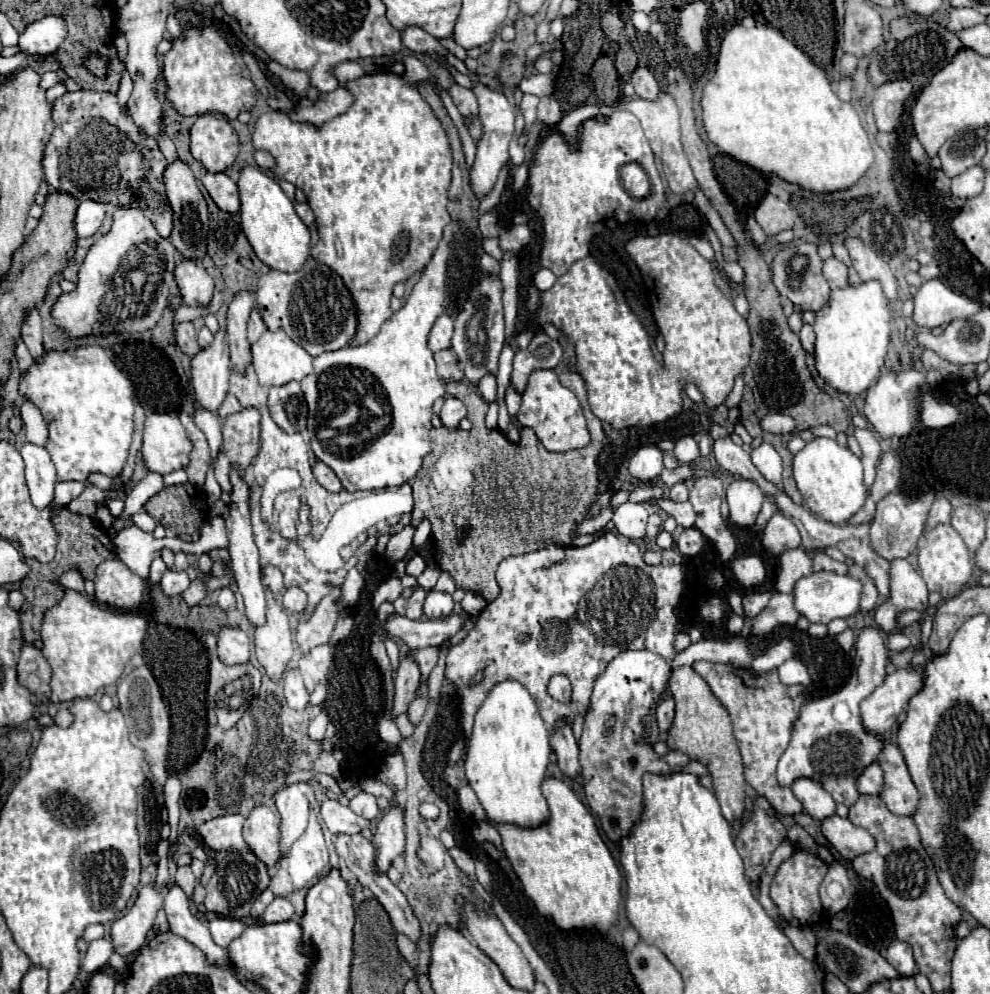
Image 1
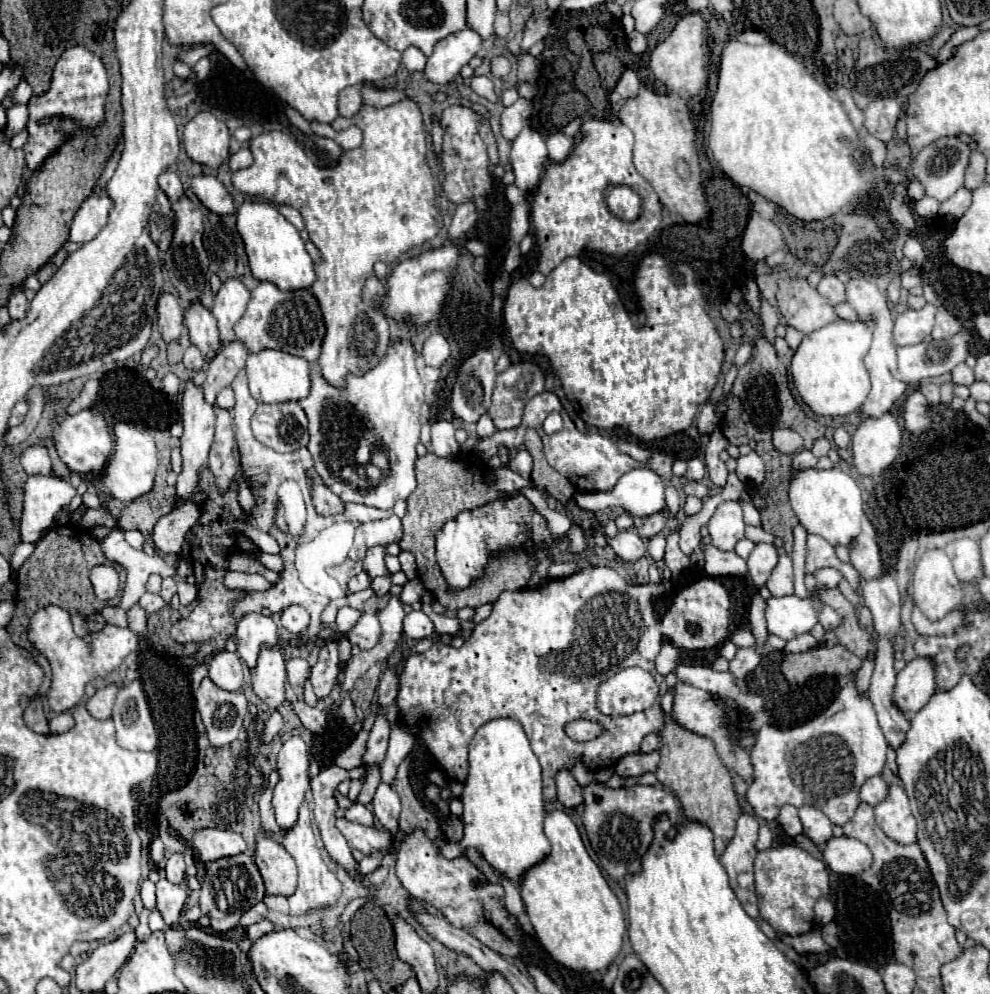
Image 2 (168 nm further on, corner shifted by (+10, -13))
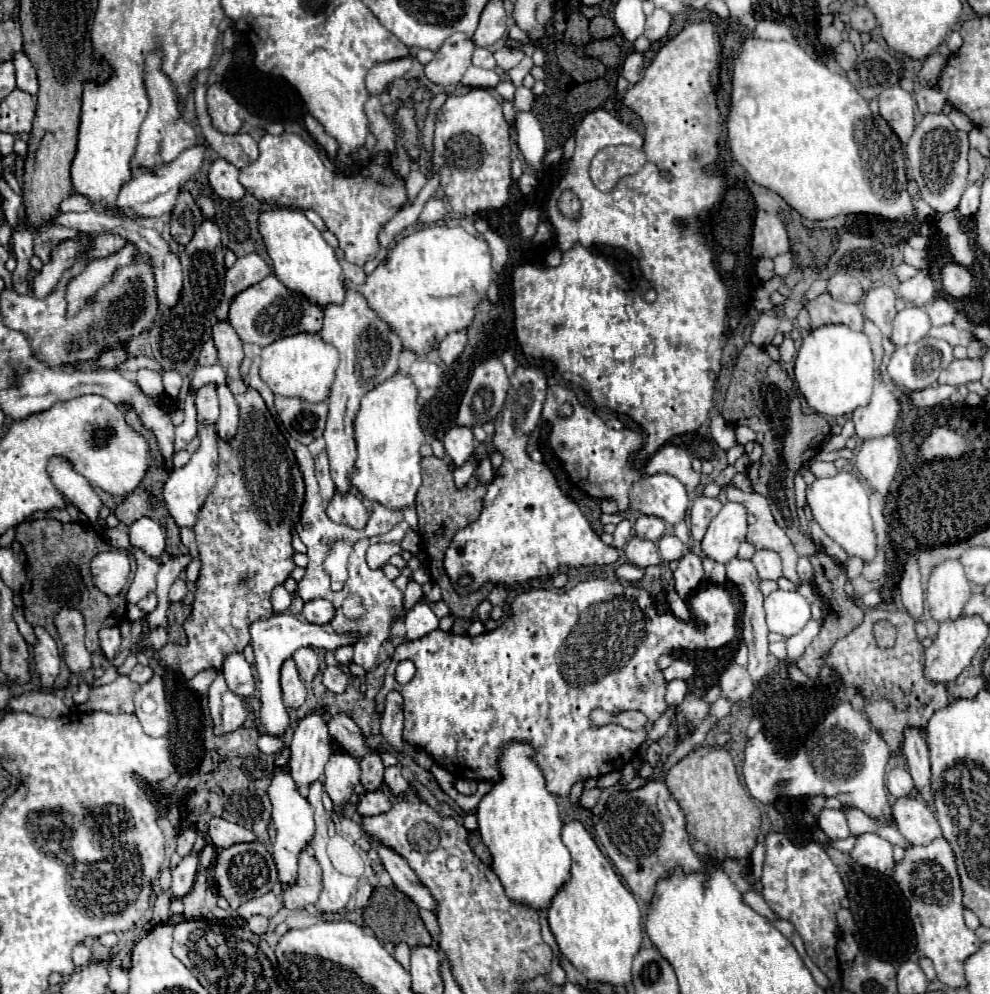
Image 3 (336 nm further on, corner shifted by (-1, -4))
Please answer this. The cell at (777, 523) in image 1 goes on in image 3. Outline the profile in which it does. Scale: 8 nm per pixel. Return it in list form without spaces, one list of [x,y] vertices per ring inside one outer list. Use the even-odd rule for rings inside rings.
[[[756,551],[752,557],[752,563],[754,563],[760,579],[778,581],[782,577],[780,557],[776,557],[776,553],[772,553],[772,551]]]

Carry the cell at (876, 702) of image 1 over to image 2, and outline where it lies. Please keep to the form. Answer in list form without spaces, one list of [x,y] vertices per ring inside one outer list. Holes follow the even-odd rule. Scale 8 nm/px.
[[[915,658],[897,674],[897,684],[893,690],[895,706],[911,716],[921,710],[935,692],[933,664],[929,658]]]

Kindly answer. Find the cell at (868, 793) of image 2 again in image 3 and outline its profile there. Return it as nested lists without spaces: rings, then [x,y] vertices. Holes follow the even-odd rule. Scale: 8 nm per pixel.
[[[894,767],[886,777],[886,787],[892,797],[908,797],[914,791],[914,781],[908,771]]]

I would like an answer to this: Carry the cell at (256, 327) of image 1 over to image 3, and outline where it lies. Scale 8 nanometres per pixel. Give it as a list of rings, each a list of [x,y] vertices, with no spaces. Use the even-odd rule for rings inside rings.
[[[206,385],[196,393],[196,413],[198,423],[212,425],[218,419],[218,397],[216,397],[216,385]]]

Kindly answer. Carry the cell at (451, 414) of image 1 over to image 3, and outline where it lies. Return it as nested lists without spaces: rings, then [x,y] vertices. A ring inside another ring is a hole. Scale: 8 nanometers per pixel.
[[[452,427],[444,437],[446,455],[452,459],[456,467],[462,467],[474,455],[474,435],[468,427]]]

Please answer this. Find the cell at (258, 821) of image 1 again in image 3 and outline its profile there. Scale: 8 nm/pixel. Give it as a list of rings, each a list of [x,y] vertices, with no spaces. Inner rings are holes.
[[[304,851],[300,855],[300,877],[296,885],[292,885],[288,893],[282,893],[284,905],[288,909],[304,909],[318,901],[320,891],[322,891],[322,869],[318,861],[308,851]]]

